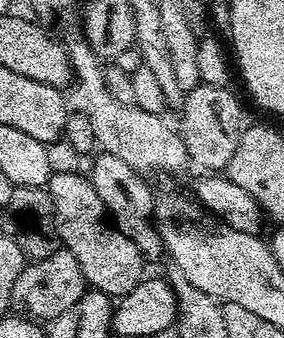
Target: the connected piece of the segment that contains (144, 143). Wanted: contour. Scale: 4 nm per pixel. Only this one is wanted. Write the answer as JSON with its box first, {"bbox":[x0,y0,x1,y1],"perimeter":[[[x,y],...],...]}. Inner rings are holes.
{"bbox":[64,36,187,172],"perimeter":[[[72,36],[65,41],[64,47],[69,56],[73,78],[68,92],[69,107],[88,116],[97,145],[105,153],[120,156],[124,164],[139,172],[178,170],[182,165],[187,165],[186,145],[181,133],[175,127],[173,130],[163,115],[144,112],[139,106],[120,104],[120,100],[115,100],[112,92],[108,92],[103,59],[98,57],[89,42]]]}

